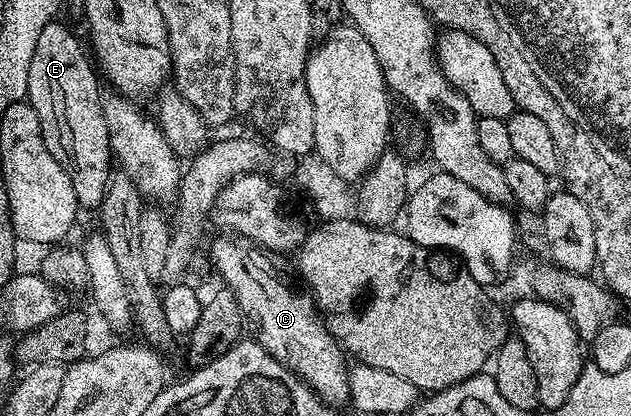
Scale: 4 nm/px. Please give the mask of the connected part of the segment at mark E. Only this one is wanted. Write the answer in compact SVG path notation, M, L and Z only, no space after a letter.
M47 23L41 29L41 37L37 37L33 61L29 61L26 102L33 105L37 121L41 121L45 149L53 153L57 165L61 165L73 185L76 204L80 208L99 209L113 172L113 156L103 112L104 96L99 95L99 79L91 68L92 56L88 55L65 24Z

